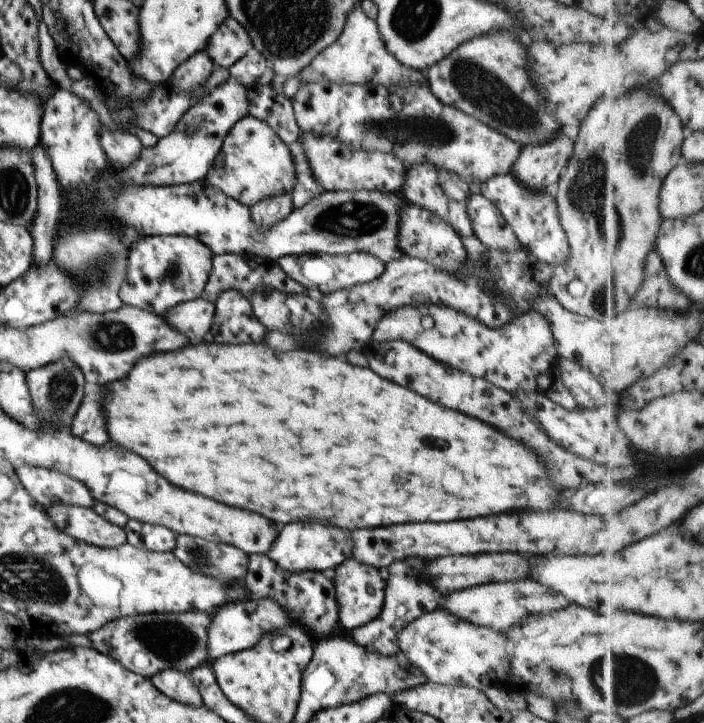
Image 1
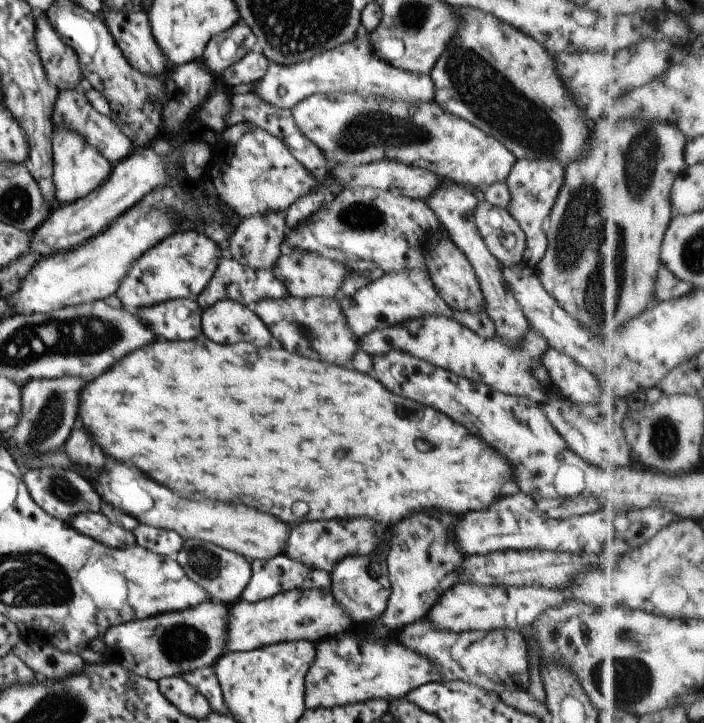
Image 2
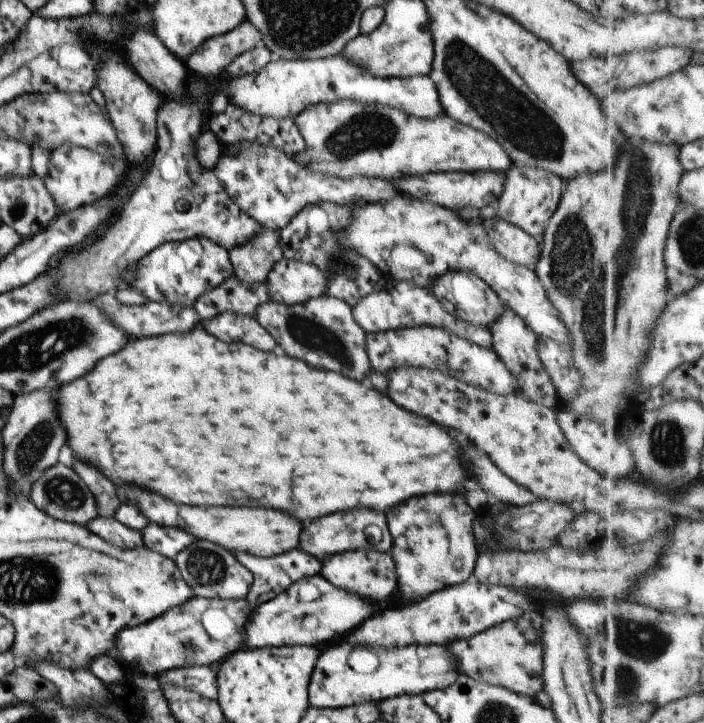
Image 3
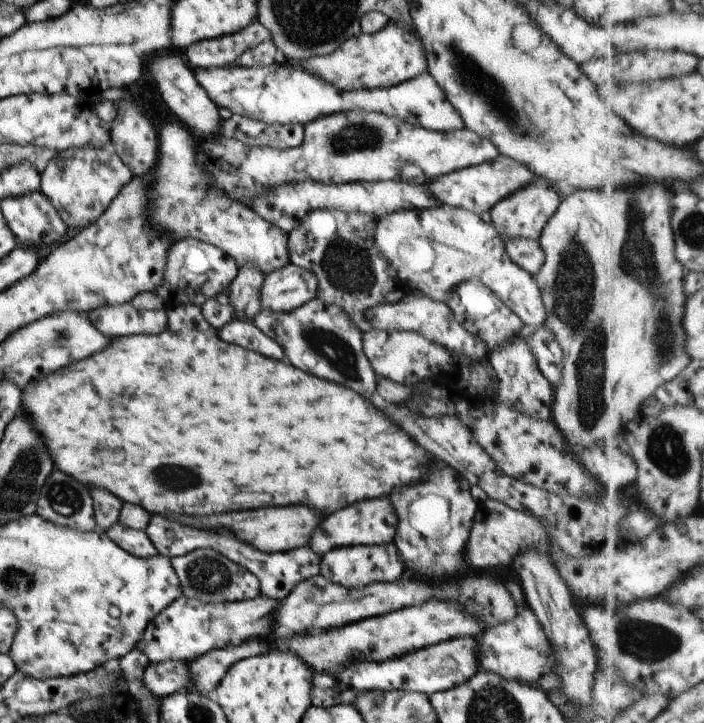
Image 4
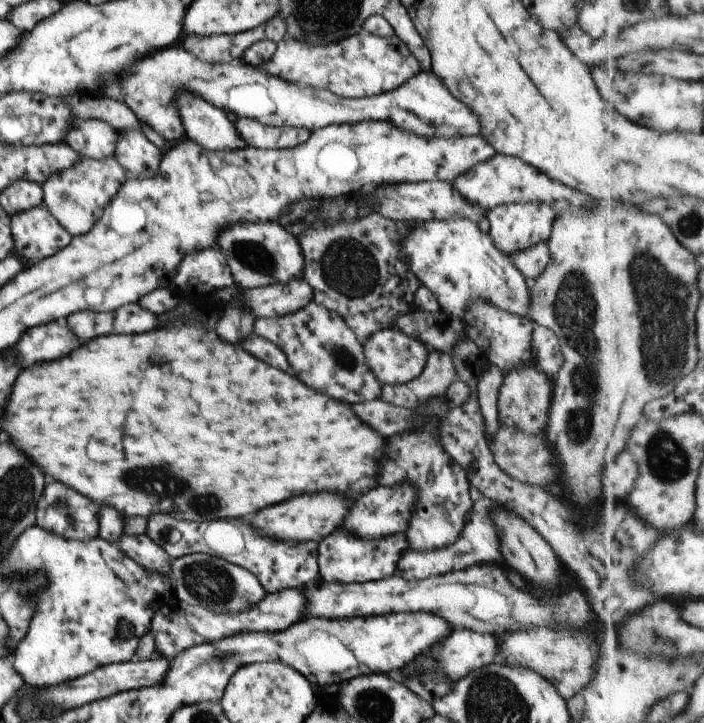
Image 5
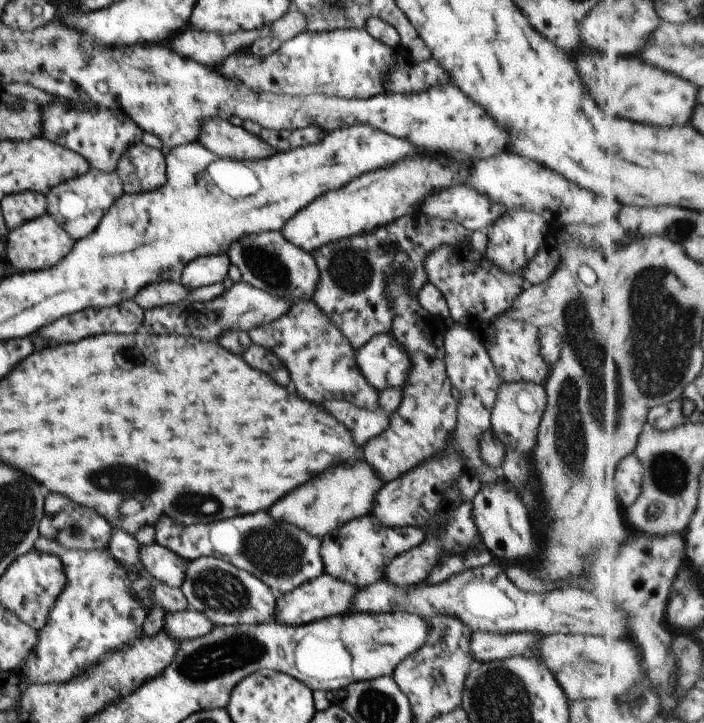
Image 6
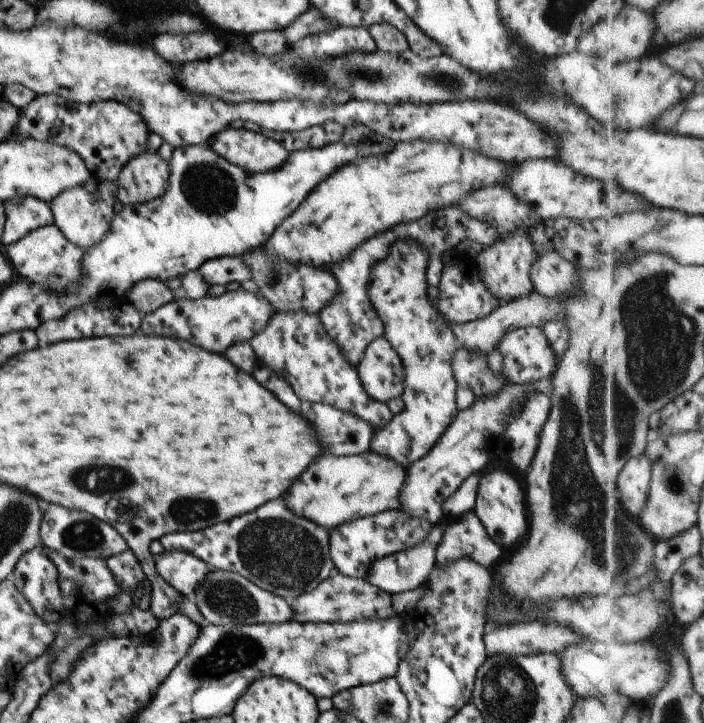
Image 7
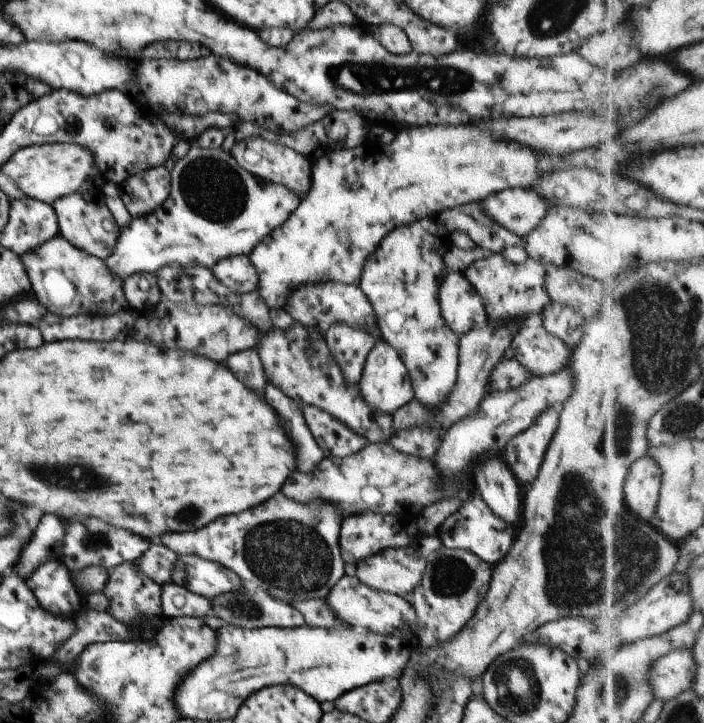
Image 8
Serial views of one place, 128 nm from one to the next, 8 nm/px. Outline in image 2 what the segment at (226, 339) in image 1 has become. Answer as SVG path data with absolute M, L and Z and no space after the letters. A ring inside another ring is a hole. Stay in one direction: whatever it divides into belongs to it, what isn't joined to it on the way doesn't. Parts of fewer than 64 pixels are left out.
M225 300L217 302L214 306L203 311L201 316L201 327L203 333L218 342L218 344L234 344L234 342L252 342L254 346L268 346L272 336L268 327L256 316L256 313L250 307L243 307L239 302Z

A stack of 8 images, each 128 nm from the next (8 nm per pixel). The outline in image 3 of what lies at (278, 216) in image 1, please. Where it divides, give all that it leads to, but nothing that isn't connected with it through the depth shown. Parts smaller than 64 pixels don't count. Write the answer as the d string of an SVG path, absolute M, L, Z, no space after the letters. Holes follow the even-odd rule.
M262 226L258 236L246 244L234 246L228 250L233 274L248 286L262 284L272 268L283 258L280 236L276 230Z

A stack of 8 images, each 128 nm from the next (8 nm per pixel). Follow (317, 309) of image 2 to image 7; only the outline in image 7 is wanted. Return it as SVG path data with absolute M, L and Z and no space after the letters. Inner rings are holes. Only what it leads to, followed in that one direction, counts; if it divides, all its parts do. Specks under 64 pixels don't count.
M276 312L266 328L249 342L255 357L274 370L277 376L284 378L300 400L330 404L338 410L352 412L354 416L368 422L375 431L386 428L386 424L392 420L393 413L387 404L368 396L356 367L344 358L338 344L334 344L334 340L326 334L319 314Z

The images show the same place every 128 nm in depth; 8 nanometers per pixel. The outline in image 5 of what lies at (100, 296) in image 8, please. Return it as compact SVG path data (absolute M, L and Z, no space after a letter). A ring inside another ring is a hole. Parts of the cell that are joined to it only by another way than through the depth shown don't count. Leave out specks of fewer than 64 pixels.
M44 204L9 217L14 254L26 265L53 256L72 241Z

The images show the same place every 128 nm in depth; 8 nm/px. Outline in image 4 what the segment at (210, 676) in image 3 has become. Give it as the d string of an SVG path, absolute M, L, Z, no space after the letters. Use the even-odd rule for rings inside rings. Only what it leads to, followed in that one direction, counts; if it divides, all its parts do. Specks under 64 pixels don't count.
M183 661L149 663L144 673L144 686L158 698L190 691L192 688L192 674L188 664Z

